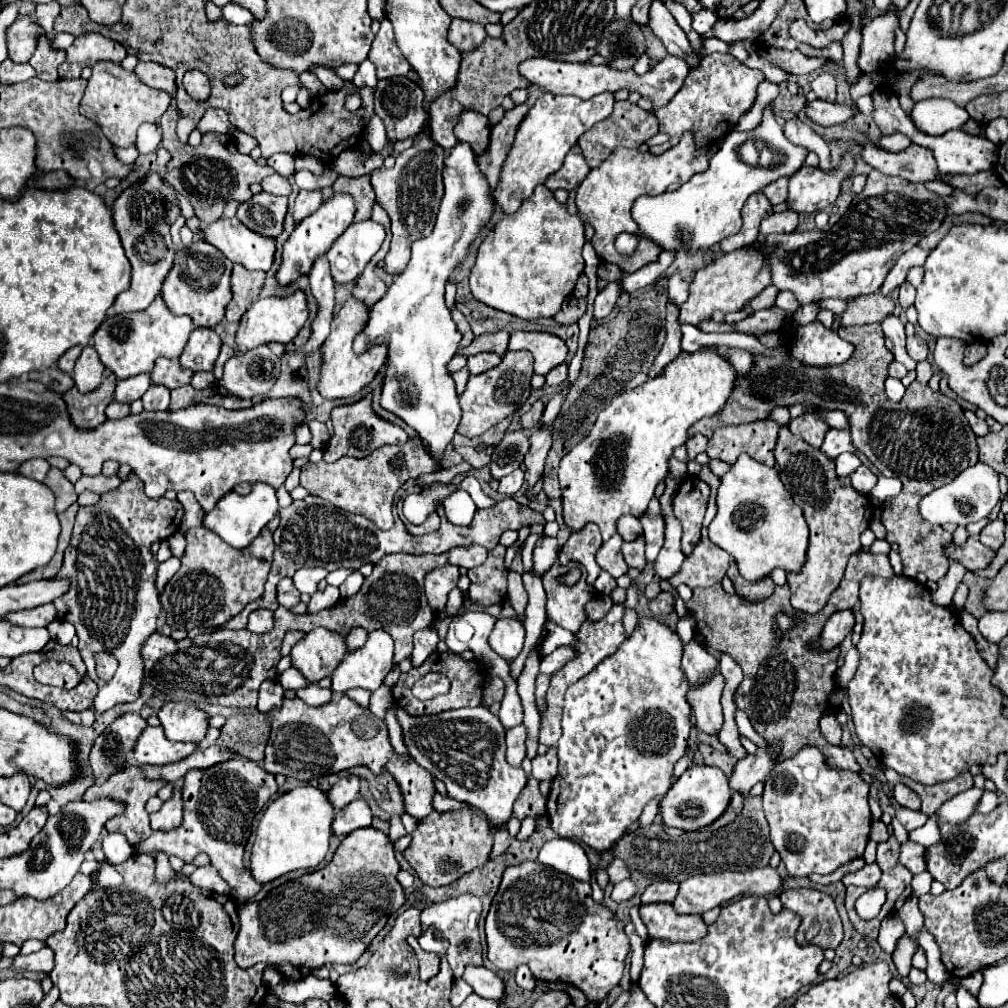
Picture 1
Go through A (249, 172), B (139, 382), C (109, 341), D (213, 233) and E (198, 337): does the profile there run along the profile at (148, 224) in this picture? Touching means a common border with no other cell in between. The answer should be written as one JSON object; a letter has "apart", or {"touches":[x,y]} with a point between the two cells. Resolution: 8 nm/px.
{"A":{"touches":[170,184]},"B":"apart","C":{"touches":[140,309]},"D":"apart","E":"apart"}

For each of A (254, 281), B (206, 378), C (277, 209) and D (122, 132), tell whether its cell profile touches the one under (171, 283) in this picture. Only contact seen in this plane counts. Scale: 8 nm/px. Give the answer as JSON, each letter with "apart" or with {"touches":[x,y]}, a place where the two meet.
{"A":{"touches":[231,290]},"B":"apart","C":"apart","D":"apart"}

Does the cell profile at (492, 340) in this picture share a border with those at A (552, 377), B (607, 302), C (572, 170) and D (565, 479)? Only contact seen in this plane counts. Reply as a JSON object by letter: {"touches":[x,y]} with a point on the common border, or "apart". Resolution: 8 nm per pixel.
{"A":"apart","B":"apart","C":"apart","D":"apart"}

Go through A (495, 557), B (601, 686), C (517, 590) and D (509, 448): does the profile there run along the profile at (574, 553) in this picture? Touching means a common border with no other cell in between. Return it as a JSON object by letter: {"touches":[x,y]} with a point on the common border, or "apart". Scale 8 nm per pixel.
{"A":"apart","B":"apart","C":"apart","D":"apart"}

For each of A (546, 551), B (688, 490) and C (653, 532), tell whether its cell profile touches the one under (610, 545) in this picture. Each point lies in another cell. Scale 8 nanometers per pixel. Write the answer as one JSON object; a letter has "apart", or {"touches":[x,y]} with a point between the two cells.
{"A":"apart","B":"apart","C":"apart"}

